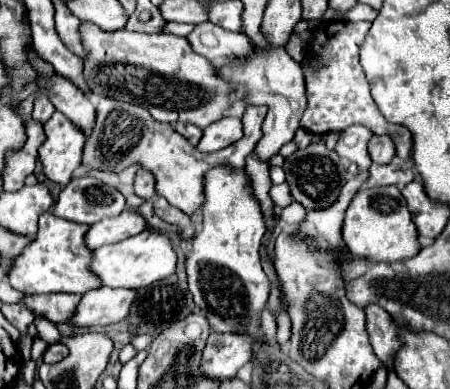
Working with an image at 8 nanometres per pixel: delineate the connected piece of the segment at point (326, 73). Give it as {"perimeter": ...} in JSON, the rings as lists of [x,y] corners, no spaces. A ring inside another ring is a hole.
{"perimeter":[[[325,20],[313,30],[311,38],[311,62],[301,62],[307,88],[307,108],[301,116],[301,128],[311,134],[325,134],[343,130],[349,124],[363,124],[375,136],[387,134],[395,144],[395,154],[399,158],[411,158],[413,138],[407,128],[401,124],[391,124],[383,118],[375,106],[369,82],[359,64],[359,46],[363,44],[371,22],[345,22],[345,20]]]}

